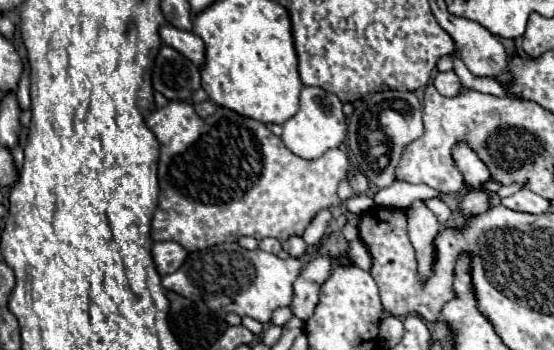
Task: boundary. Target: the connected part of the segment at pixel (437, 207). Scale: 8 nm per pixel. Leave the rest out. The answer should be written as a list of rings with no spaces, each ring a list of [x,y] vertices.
[[[430,198],[430,200],[424,200],[424,204],[436,214],[436,218],[438,218],[438,222],[440,224],[444,224],[450,216],[452,216],[452,212],[450,212],[450,208],[440,200],[440,198]]]

